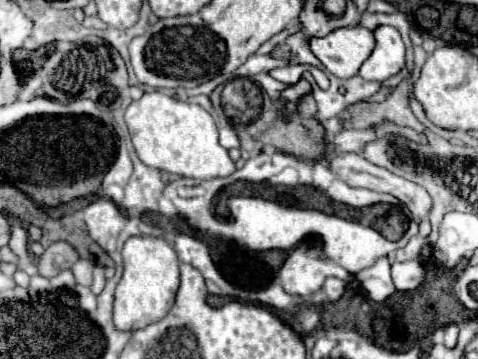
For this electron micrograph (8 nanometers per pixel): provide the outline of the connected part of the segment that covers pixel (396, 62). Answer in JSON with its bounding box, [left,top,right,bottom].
[360,25,404,83]

